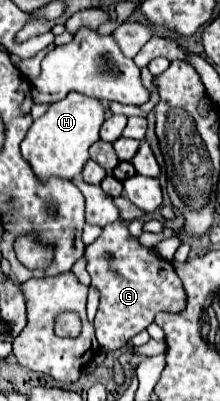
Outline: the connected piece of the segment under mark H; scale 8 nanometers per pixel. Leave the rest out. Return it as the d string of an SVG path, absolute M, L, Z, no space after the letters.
M69 92L67 98L51 104L47 112L31 124L25 140L21 142L21 154L41 180L47 180L49 176L71 180L81 174L85 162L89 160L89 146L99 140L99 128L103 122L105 108L101 100L79 92Z

